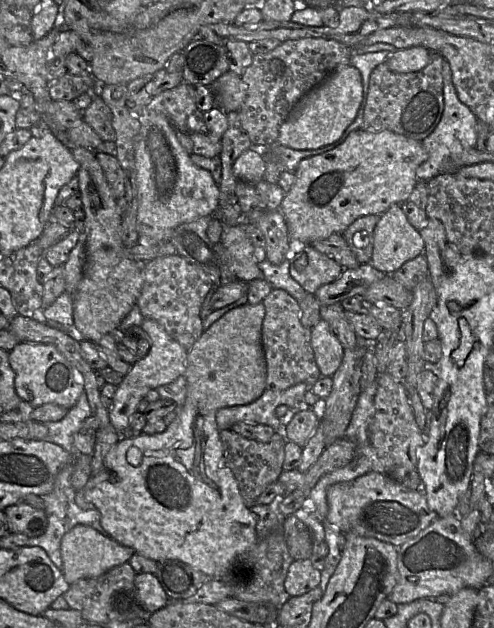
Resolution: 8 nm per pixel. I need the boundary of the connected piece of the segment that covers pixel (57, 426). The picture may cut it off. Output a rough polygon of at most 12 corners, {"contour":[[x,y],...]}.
{"contour":[[83,391],[62,420],[43,423],[46,441],[80,455],[73,437],[81,431],[91,408]]}

